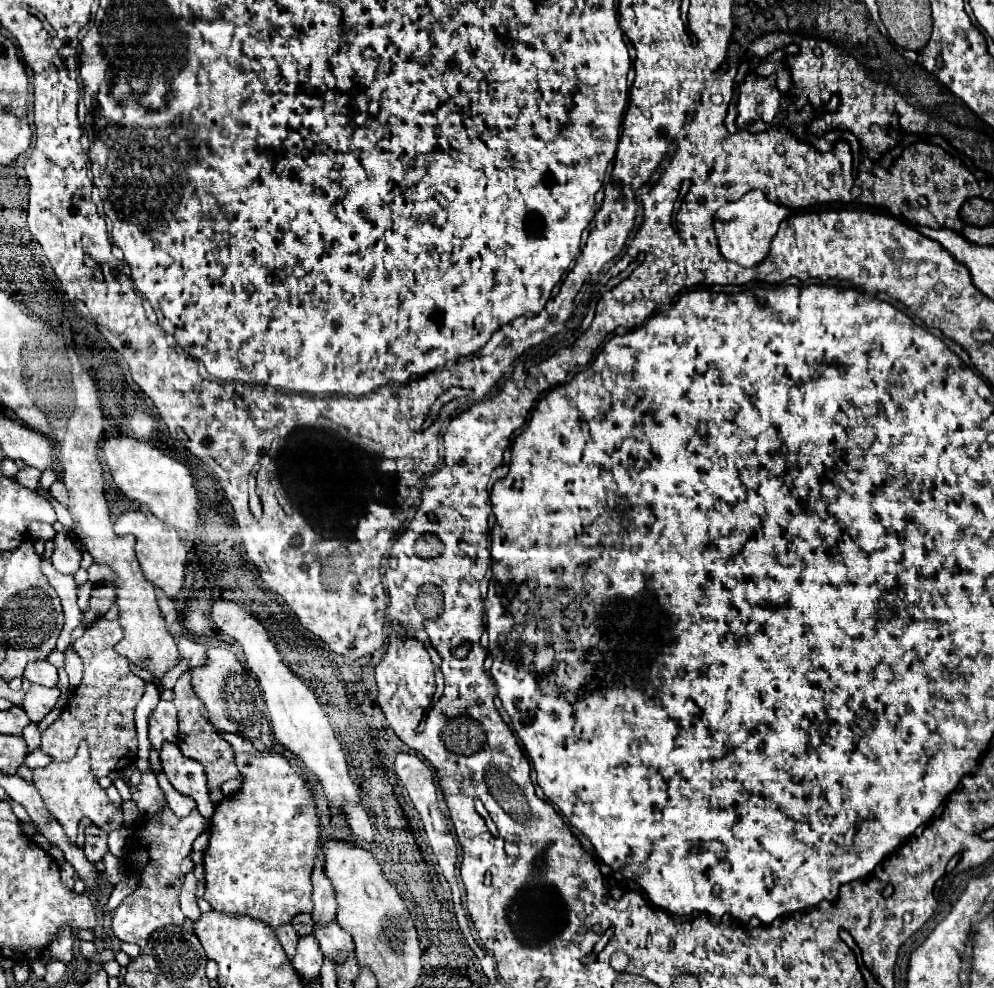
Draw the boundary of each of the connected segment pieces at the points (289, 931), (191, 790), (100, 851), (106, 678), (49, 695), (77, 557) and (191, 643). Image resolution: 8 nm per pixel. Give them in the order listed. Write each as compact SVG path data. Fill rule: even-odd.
M282 925L282 927L276 931L276 935L278 935L278 939L280 939L280 943L282 943L288 959L292 959L292 955L296 953L296 943L298 943L298 939L300 939L300 937L296 935L294 927L292 927L292 925Z
M164 743L160 749L160 761L174 789L182 795L190 795L198 803L198 811L210 819L214 813L214 803L208 797L204 767L194 759L184 757L176 743Z
M90 825L86 829L86 841L84 841L84 855L88 857L90 863L96 863L100 861L106 851L108 851L108 833L106 831L100 831L96 825Z
M98 619L86 633L74 641L74 649L82 655L84 677L78 689L72 693L58 721L54 721L42 733L40 749L52 757L52 761L68 761L74 757L80 741L88 743L92 757L94 777L106 777L112 771L122 771L136 761L138 739L134 727L134 707L144 695L144 681L130 677L130 663L114 651L114 645L122 639L122 627L116 621Z
M32 685L24 697L24 711L28 713L30 721L38 723L40 719L44 719L56 705L60 697L60 689L58 687L42 687L42 685Z
M64 537L64 543L56 545L52 553L52 565L66 575L74 575L80 569L80 561L82 561L82 553L68 537Z
M178 637L178 651L180 659L188 661L188 667L198 667L206 661L206 647L190 637Z

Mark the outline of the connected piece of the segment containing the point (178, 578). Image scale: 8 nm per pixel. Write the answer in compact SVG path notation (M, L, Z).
M126 511L126 513L122 513L118 517L114 527L136 535L136 557L140 561L140 567L142 567L146 579L152 585L160 587L170 599L174 599L178 595L178 591L182 589L184 575L186 575L186 565L188 565L186 545L182 541L176 541L176 533L164 529L162 523L152 513Z

